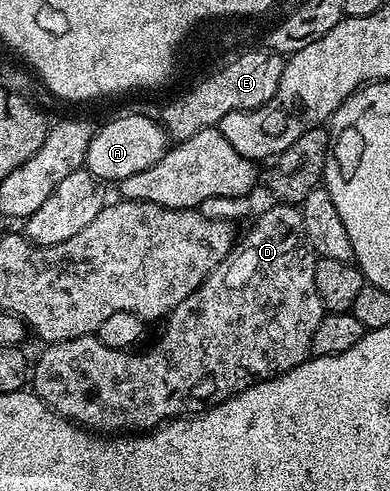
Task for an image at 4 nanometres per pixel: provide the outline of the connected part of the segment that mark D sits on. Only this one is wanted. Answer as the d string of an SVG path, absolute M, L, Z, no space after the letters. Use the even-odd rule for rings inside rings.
M274 204L278 206L274 206L271 210L266 210L262 215L259 216L258 219L255 217L253 219L254 227L251 228L250 231L247 232L246 235L239 237L237 241L234 243L234 247L230 249L230 254L224 259L220 264L216 264L216 268L213 270L209 276L207 276L204 281L200 284L200 288L196 288L196 292L192 292L192 296L188 296L185 300L177 306L168 316L168 321L165 323L166 331L162 334L162 339L159 340L158 343L155 344L154 347L151 348L147 354L134 354L138 352L131 352L130 350L117 350L116 348L108 348L108 344L104 344L101 342L93 334L85 334L84 336L80 336L79 338L73 338L72 340L64 340L63 342L52 342L49 343L45 347L46 351L43 352L42 355L39 356L38 362L33 363L32 366L32 389L35 394L37 394L40 400L44 400L44 404L48 404L54 409L57 414L60 415L61 418L66 418L69 422L77 422L79 426L91 431L97 432L103 436L118 436L123 432L145 432L147 430L153 430L155 426L161 426L164 422L169 422L172 418L184 418L187 416L193 416L195 414L201 414L203 410L208 410L210 407L215 406L216 404L220 404L224 400L228 400L233 394L239 394L241 390L247 390L252 384L256 384L257 382L263 382L264 380L268 380L269 378L274 378L278 374L283 374L284 372L288 372L292 368L296 368L300 365L301 362L305 362L307 358L311 357L310 353L310 345L312 344L312 340L316 336L316 328L320 328L320 320L324 316L324 311L322 309L322 301L320 300L320 292L316 292L316 272L314 271L314 264L316 261L316 255L313 248L310 247L310 241L308 240L308 236L304 232L304 220L302 219L301 209L297 205L294 204Z

